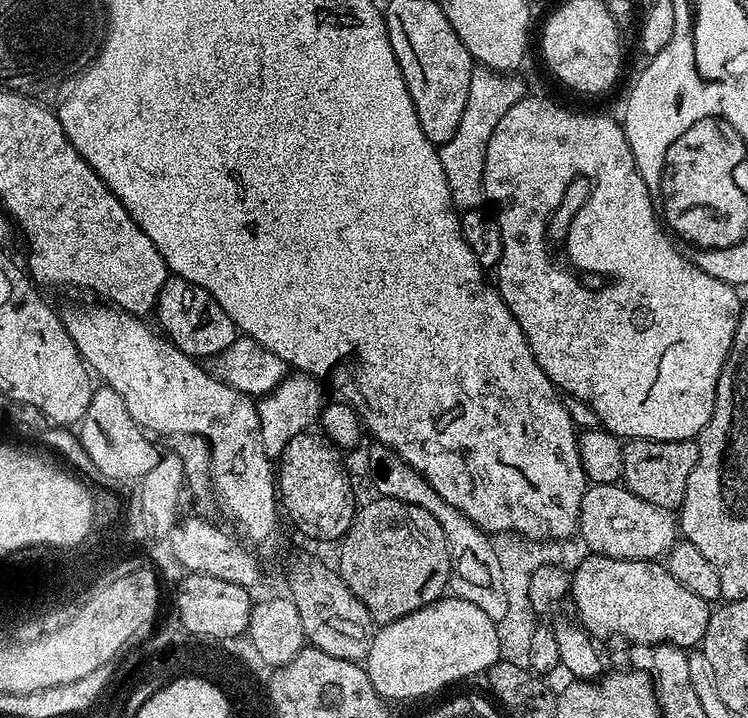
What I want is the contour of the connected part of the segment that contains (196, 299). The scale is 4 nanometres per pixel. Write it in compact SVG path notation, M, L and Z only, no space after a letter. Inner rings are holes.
M169 275L156 299L155 316L160 323L159 331L171 340L175 348L193 358L217 356L226 351L238 337L230 314L226 314L226 310L222 310L222 306L218 306L218 302L214 302L206 290L202 290L202 286L186 282L186 278L181 276Z

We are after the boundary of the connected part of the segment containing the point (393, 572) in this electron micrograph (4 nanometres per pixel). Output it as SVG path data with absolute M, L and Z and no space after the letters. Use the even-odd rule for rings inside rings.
M389 496L375 499L357 507L350 530L339 541L338 571L373 621L383 626L441 599L450 588L452 559L446 534L430 510Z

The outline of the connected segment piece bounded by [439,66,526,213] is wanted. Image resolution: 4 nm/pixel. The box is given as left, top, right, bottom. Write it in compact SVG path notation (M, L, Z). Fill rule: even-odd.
M477 67L470 78L470 94L466 98L466 110L462 110L462 122L450 142L439 145L442 170L446 170L446 182L450 186L452 207L461 213L481 207L484 199L484 171L486 170L486 146L490 146L490 134L498 126L502 114L524 99L526 89L516 74L493 72L491 68Z

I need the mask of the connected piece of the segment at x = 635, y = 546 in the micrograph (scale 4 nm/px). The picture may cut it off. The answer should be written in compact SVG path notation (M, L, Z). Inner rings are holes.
M623 483L592 484L584 492L580 523L578 525L579 539L584 539L589 553L597 556L609 556L619 560L654 560L667 557L668 551L678 542L678 520L669 509L655 508L650 502L635 496Z

